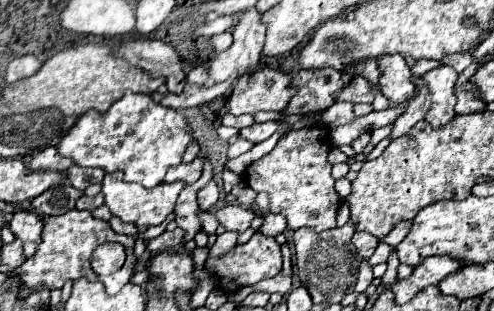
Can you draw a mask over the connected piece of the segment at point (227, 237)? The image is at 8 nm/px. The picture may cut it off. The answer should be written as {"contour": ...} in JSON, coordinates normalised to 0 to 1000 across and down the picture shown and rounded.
{"contour":[[[453,746],[437,765],[433,791],[425,797],[425,830],[441,830],[441,823],[453,823],[462,817],[474,791],[478,791],[478,765],[482,765],[482,746]]]}

